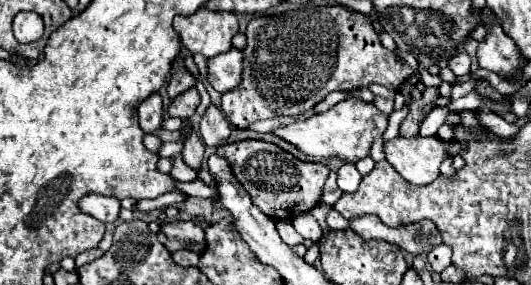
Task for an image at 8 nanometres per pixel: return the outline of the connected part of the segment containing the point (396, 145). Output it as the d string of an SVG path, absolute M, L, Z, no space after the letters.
M438 136L394 138L384 142L386 160L396 172L412 184L430 184L440 176L440 164L448 158L444 142Z

